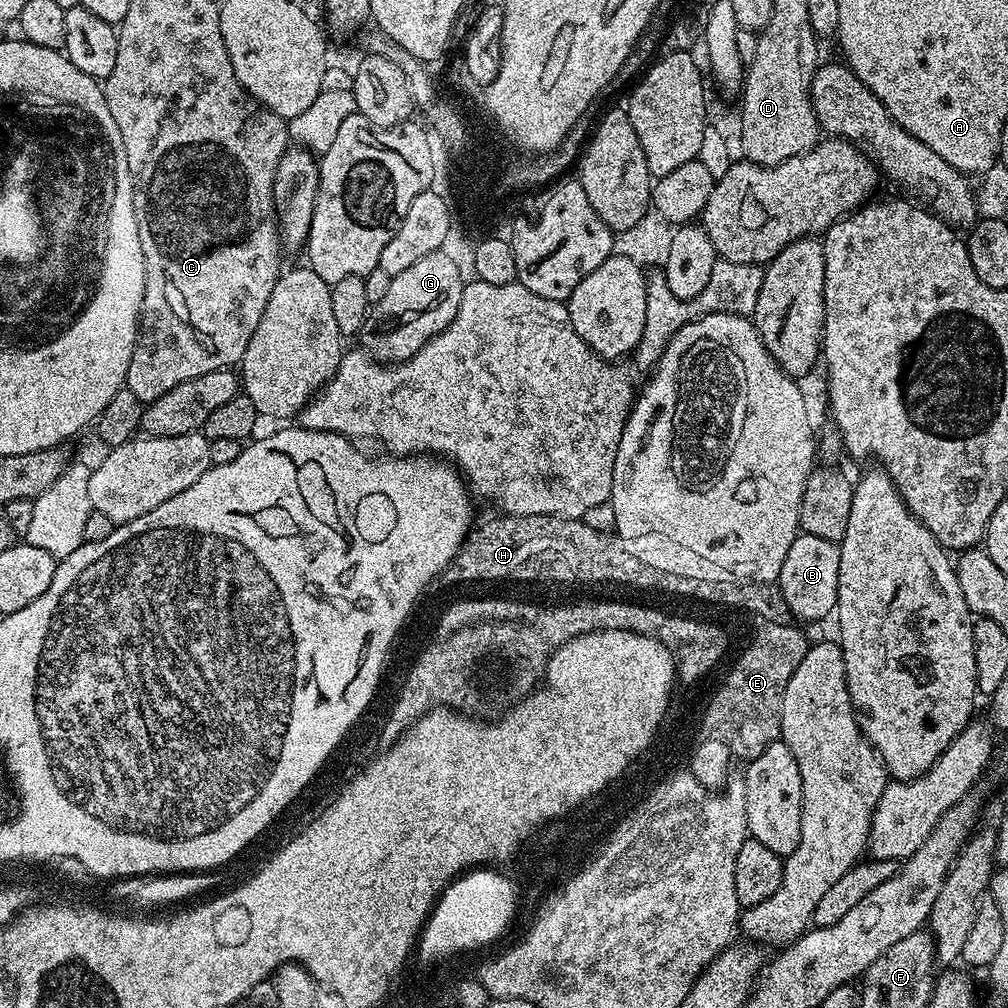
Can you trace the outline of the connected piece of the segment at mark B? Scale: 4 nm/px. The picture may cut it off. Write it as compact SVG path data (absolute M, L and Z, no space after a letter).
M810 533L797 534L794 538L794 546L790 546L786 554L786 562L782 562L778 587L785 599L787 611L797 616L800 620L820 620L823 616L831 617L836 610L838 598L838 562L840 561L840 549L834 541L826 538L818 538Z

